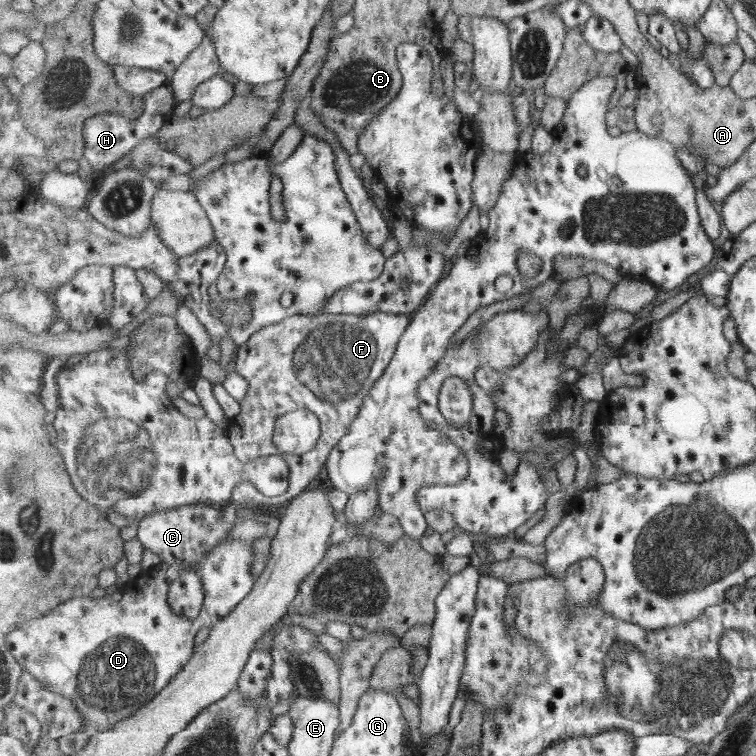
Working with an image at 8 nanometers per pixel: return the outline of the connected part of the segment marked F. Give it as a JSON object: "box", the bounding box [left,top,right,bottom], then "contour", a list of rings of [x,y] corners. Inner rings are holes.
{"box":[231,312,411,508],"contour":[[[373,312],[367,315],[295,315],[279,324],[261,329],[253,334],[243,346],[237,347],[231,369],[249,381],[248,395],[241,401],[241,413],[234,419],[240,428],[233,428],[235,436],[235,452],[239,460],[247,463],[256,461],[260,457],[281,455],[289,465],[290,484],[288,492],[279,497],[268,497],[250,482],[239,484],[233,492],[232,503],[236,506],[255,508],[260,505],[288,504],[308,491],[311,482],[319,476],[321,468],[327,464],[329,455],[340,441],[349,433],[353,422],[358,418],[364,400],[368,398],[373,385],[385,374],[387,367],[396,355],[401,337],[411,322],[410,315],[393,314],[391,312]],[[306,409],[317,415],[322,425],[322,436],[315,449],[305,455],[286,455],[275,445],[277,420],[292,411]]]}

